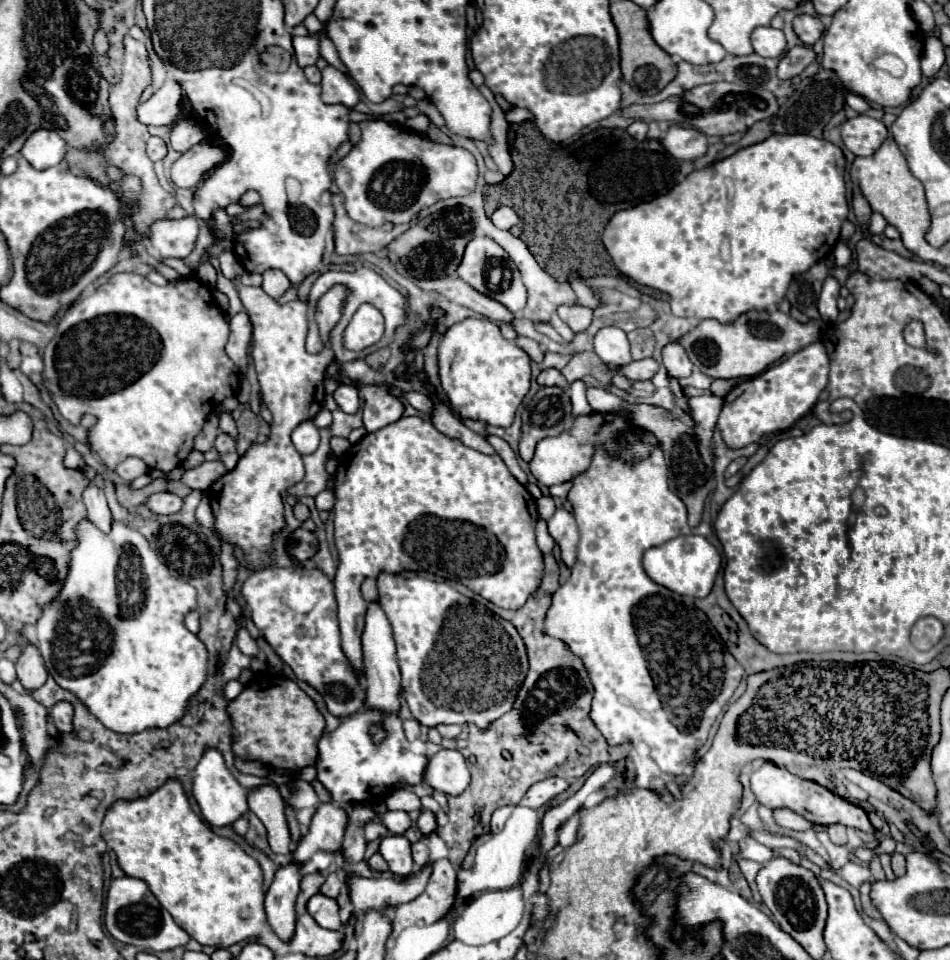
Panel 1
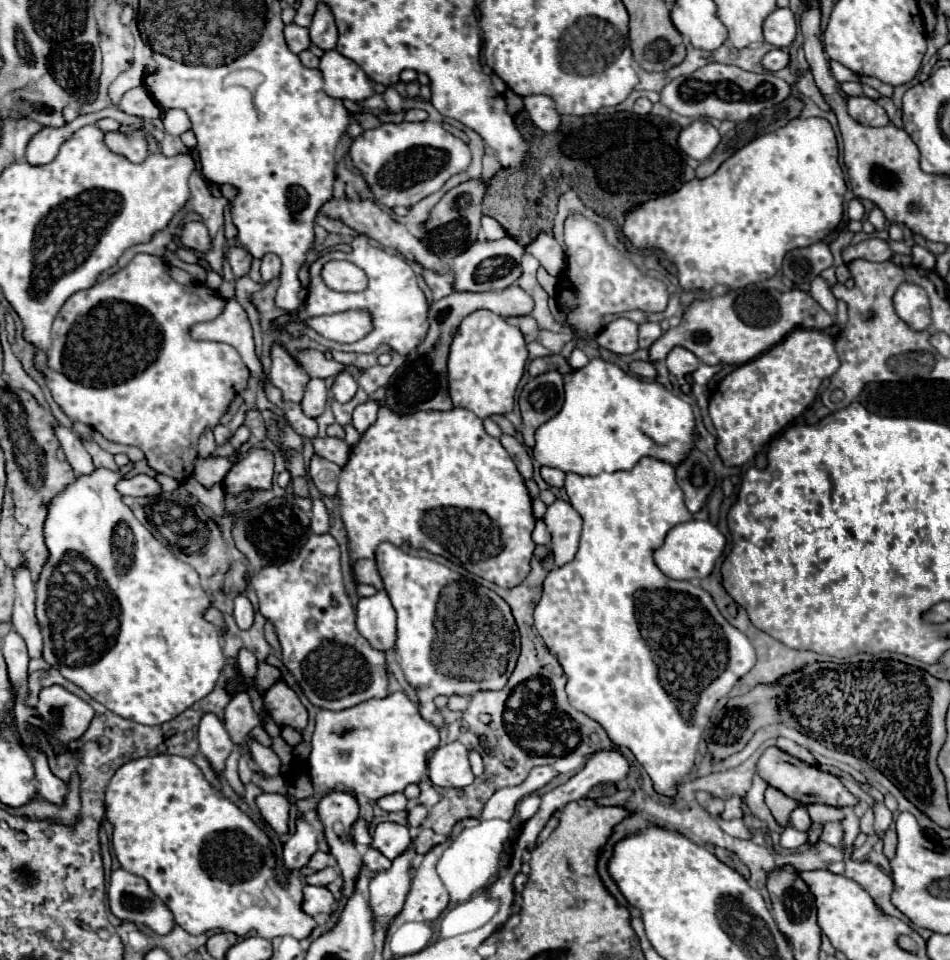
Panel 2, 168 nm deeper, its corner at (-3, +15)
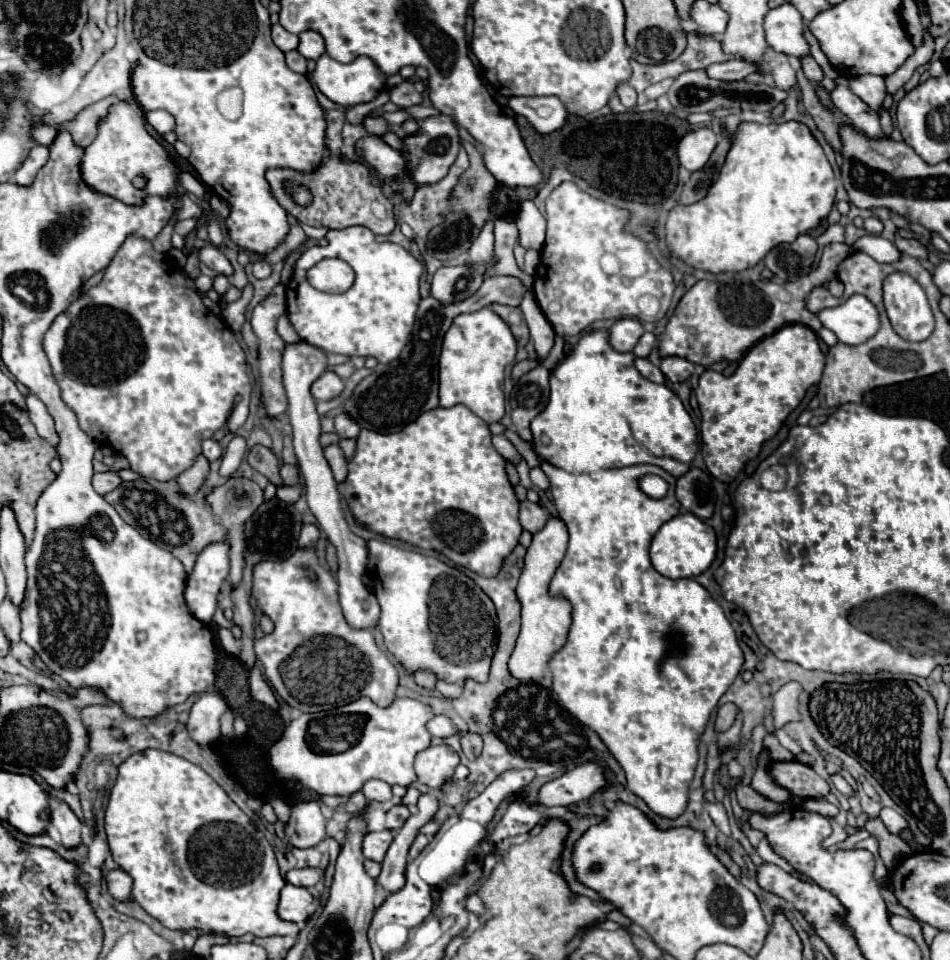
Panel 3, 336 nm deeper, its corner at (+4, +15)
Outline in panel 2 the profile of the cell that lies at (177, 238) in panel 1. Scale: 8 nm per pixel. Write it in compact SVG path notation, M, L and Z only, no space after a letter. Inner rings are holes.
M201 222L185 224L185 228L181 232L181 242L183 242L183 246L197 250L197 252L209 252L213 248L209 232L207 232L205 224L201 224Z

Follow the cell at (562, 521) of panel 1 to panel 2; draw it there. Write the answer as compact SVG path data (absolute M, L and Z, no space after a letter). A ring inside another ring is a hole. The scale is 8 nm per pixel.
M555 500L551 506L547 506L545 512L545 524L551 534L549 550L553 554L553 560L557 566L563 566L573 560L579 536L581 536L581 516L567 504L565 500Z

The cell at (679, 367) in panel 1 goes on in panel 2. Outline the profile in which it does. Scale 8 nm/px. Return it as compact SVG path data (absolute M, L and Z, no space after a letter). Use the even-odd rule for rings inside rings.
M673 348L669 354L667 354L667 368L671 374L675 374L677 378L685 378L689 374L693 374L699 366L699 358L685 350L685 348Z

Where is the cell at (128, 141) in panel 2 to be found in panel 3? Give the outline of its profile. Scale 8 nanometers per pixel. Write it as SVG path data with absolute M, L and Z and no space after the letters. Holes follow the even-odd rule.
M120 102L110 108L106 120L98 126L96 140L84 152L80 170L88 186L108 196L114 196L126 204L140 204L144 194L166 196L176 190L176 174L170 166L168 152L146 130L144 114L126 102ZM138 174L144 174L148 178L148 184L144 190L138 190L132 186L132 178Z

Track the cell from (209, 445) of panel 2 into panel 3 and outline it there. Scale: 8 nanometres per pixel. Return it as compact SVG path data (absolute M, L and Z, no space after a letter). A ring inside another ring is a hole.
M200 454L200 456L194 460L194 464L190 466L190 470L186 470L186 472L182 472L182 474L178 476L180 492L182 492L182 494L196 494L198 488L202 486L202 482L204 482L206 474L208 474L208 466L210 466L208 458L206 458L204 454Z

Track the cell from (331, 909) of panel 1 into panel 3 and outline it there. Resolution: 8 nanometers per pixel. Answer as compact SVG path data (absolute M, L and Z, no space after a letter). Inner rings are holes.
M286 884L280 894L278 914L284 920L292 922L304 922L310 916L310 908L314 904L314 896L306 888L298 888L292 884Z

